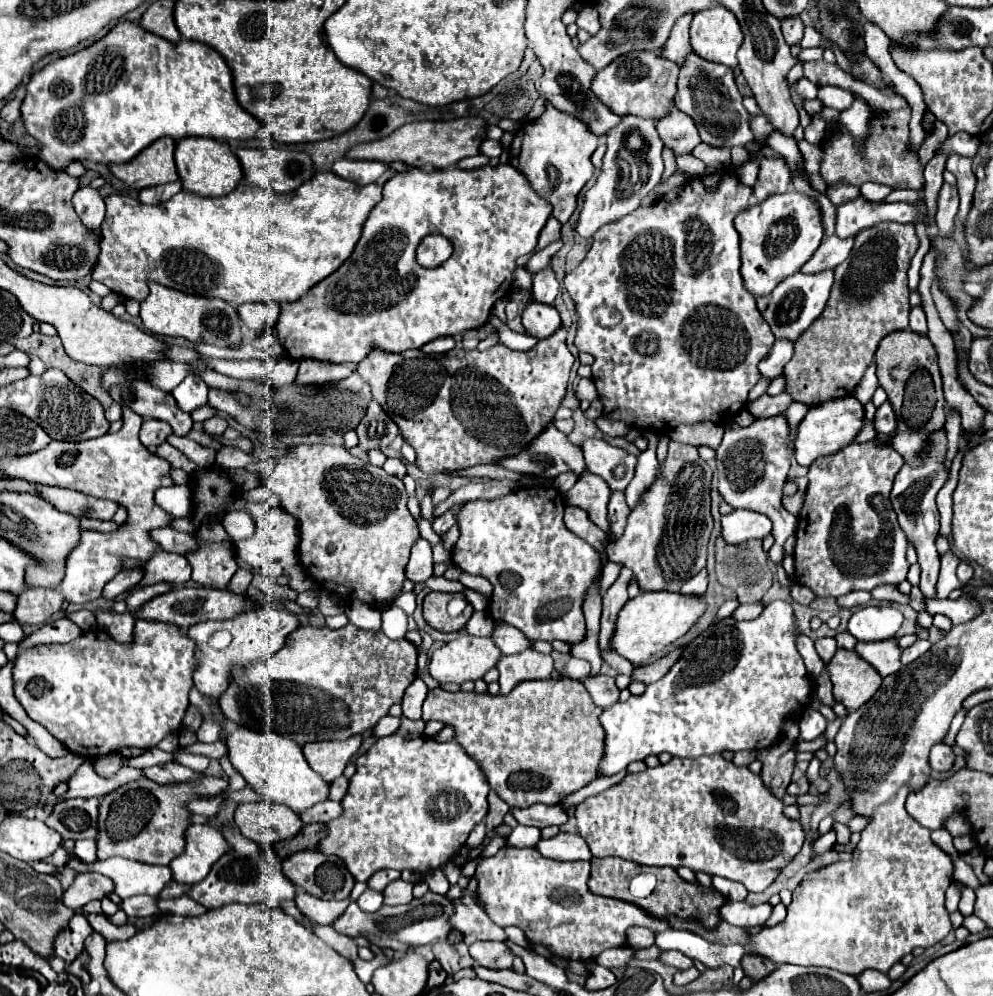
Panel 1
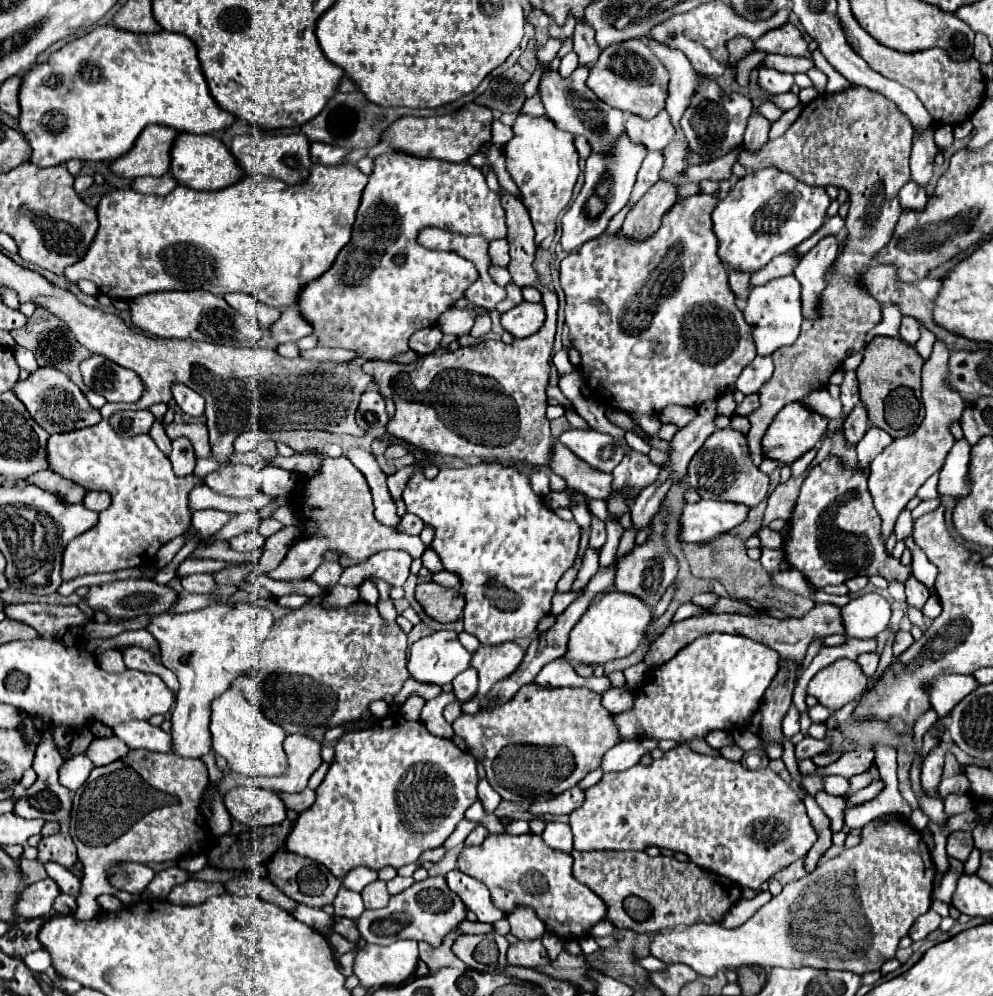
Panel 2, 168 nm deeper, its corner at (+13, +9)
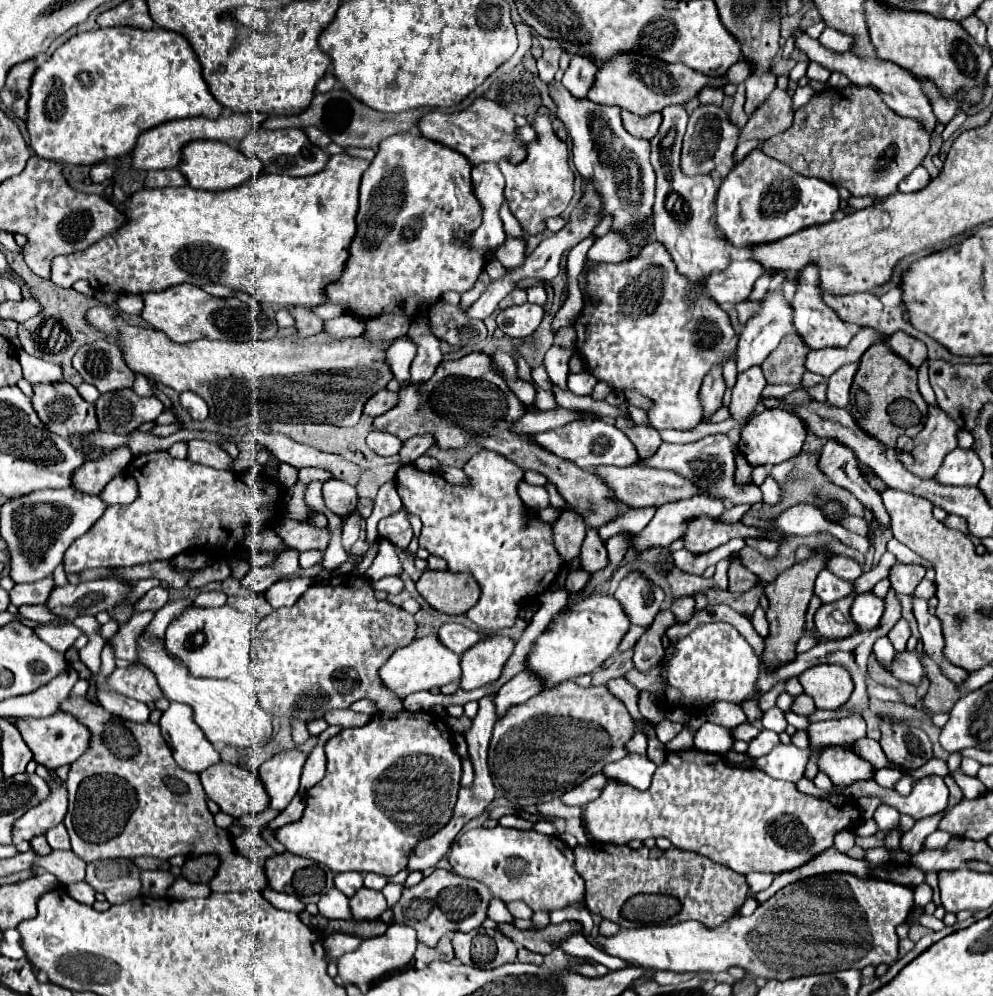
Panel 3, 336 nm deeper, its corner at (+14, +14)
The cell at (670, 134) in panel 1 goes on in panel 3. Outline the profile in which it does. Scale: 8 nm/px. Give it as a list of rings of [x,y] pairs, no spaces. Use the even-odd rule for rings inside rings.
[[[623,111],[621,119],[623,119],[625,129],[633,137],[639,137],[639,139],[653,139],[657,135],[659,125],[661,125],[661,113],[651,113],[647,117],[639,117],[629,111]]]

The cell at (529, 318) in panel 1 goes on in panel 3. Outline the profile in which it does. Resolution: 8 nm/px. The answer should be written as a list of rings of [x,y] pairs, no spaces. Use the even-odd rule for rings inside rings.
[[[523,303],[517,307],[509,307],[497,315],[497,327],[507,335],[507,337],[527,337],[535,333],[543,319],[543,307],[533,305],[533,303]]]

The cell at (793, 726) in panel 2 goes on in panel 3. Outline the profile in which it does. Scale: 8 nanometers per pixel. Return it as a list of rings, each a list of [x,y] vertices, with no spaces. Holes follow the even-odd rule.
[[[771,707],[769,711],[765,711],[765,713],[763,713],[761,725],[763,725],[763,729],[775,731],[775,733],[783,733],[783,731],[785,731],[785,727],[787,727],[785,713],[783,713],[779,707]]]

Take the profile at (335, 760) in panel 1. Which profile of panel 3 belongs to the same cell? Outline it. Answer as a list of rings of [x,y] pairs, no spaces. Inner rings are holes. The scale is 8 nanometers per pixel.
[[[293,749],[293,751],[277,753],[275,757],[267,759],[261,765],[259,777],[269,795],[269,809],[283,811],[297,795],[305,757],[307,757],[305,753]]]

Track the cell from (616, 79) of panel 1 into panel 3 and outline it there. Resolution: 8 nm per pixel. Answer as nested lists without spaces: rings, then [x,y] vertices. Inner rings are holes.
[[[625,53],[625,55],[617,55],[609,61],[605,61],[605,65],[601,67],[601,71],[595,77],[595,83],[589,91],[589,101],[599,103],[599,105],[617,105],[621,109],[627,109],[635,115],[649,115],[655,111],[663,111],[669,105],[683,105],[689,103],[697,93],[701,93],[703,87],[711,85],[711,87],[723,87],[727,83],[743,83],[745,77],[749,77],[749,63],[737,61],[733,67],[729,67],[729,71],[723,77],[709,77],[703,73],[697,73],[693,69],[689,69],[683,63],[673,63],[669,65],[667,71],[667,63],[665,61],[657,61],[639,53]]]

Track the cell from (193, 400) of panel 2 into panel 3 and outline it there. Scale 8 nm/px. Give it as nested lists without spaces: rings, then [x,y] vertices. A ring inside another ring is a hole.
[[[191,391],[181,393],[181,405],[189,411],[189,415],[193,417],[193,421],[205,421],[207,415],[209,415],[205,401],[199,395],[191,393]]]

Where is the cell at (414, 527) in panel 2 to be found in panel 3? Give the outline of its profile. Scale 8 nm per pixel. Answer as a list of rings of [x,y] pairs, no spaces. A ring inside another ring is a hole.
[[[399,511],[399,513],[389,515],[379,521],[379,535],[387,537],[393,545],[397,545],[401,549],[407,549],[411,537],[413,537],[413,531],[411,531],[411,525],[409,525],[405,513]]]

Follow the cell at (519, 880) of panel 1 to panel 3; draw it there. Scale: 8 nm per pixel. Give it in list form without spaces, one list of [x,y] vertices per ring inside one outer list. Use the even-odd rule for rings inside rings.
[[[501,825],[493,829],[477,827],[477,829],[469,829],[467,833],[457,835],[457,839],[451,845],[451,851],[447,853],[447,859],[457,875],[485,883],[491,889],[491,893],[503,903],[523,899],[533,911],[553,911],[553,909],[563,909],[569,903],[585,901],[585,883],[573,867],[573,861],[575,861],[573,851],[559,837],[549,837],[537,831],[509,829]]]

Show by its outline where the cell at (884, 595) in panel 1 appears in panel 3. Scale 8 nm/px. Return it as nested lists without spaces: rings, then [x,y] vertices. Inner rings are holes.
[[[833,555],[833,559],[827,563],[827,569],[845,581],[855,581],[861,577],[859,563],[847,555]]]

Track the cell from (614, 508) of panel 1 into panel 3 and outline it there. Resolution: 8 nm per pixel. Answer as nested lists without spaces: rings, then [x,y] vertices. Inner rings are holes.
[[[587,529],[587,537],[583,541],[579,559],[581,559],[581,567],[589,573],[591,571],[601,571],[601,569],[605,569],[605,565],[609,565],[605,543],[599,539],[595,529]]]

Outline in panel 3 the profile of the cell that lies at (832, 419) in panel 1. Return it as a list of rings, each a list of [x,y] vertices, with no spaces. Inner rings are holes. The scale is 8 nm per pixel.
[[[765,409],[755,413],[741,429],[741,439],[737,443],[737,449],[743,453],[743,457],[751,467],[757,465],[769,467],[769,465],[783,463],[791,457],[797,457],[801,453],[805,437],[807,437],[807,429],[797,415],[787,413],[785,409]]]

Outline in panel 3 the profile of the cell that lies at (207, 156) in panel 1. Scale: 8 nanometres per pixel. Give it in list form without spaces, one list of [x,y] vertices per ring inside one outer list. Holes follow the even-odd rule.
[[[193,141],[185,145],[183,157],[179,163],[179,171],[187,177],[187,183],[193,189],[207,189],[207,191],[225,191],[239,187],[241,183],[257,177],[263,171],[263,163],[257,157],[245,157],[241,149],[221,143],[221,141]]]

